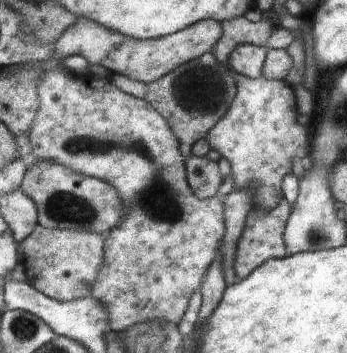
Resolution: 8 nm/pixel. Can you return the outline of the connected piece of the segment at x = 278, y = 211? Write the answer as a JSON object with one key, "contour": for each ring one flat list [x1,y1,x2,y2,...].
{"contour":[[282,198,280,203,276,204,272,209,265,210,254,206,249,211,241,238,237,243,234,265,232,265,237,281,246,279,246,277,250,276,250,273,254,272,254,269,264,264,266,260,287,257,286,248,284,247,284,233,290,215,290,205,288,205,286,198]]}

